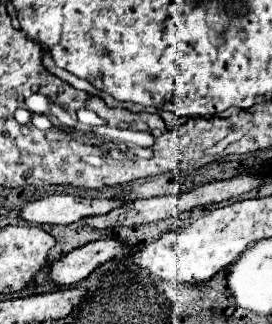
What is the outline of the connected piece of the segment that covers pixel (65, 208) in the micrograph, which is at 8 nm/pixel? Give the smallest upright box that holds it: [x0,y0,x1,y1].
[20,195,122,225]

